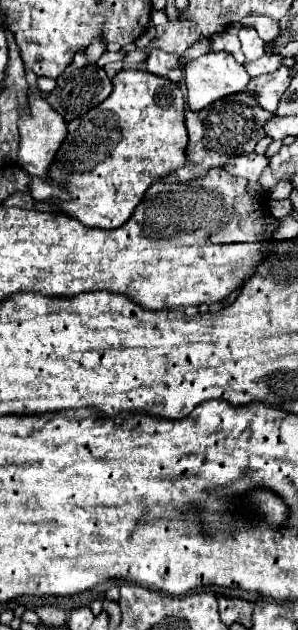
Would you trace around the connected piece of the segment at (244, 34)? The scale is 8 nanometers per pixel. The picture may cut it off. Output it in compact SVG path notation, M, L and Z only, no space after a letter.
M244 27L244 29L240 29L238 37L242 41L242 51L244 51L246 59L254 61L254 59L258 59L258 57L264 55L264 41L258 37L258 33L254 29Z

